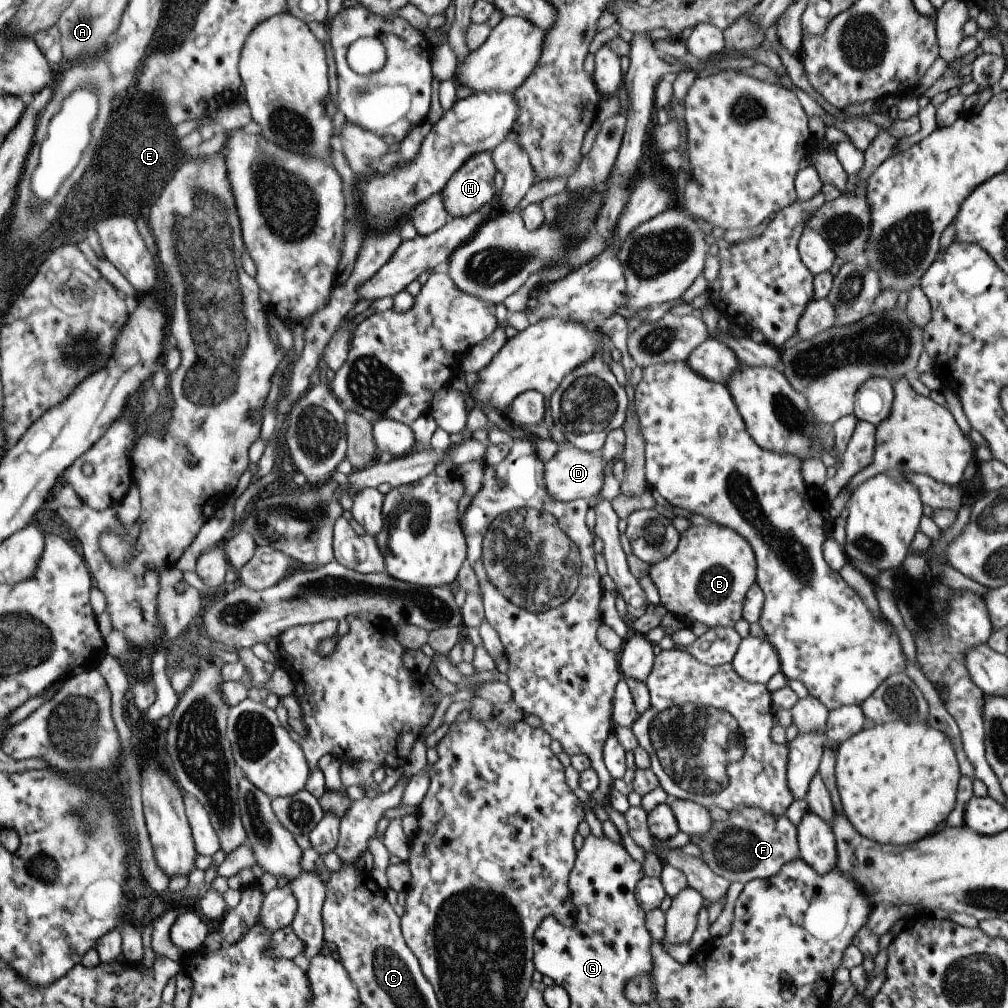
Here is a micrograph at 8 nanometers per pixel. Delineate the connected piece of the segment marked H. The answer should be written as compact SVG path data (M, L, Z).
M490 152L470 156L439 192L447 218L464 217L489 207L495 194L495 171Z

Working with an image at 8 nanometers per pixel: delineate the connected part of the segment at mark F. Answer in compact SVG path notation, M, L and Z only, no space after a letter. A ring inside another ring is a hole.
M737 807L727 811L727 818L713 821L706 835L692 834L691 842L699 847L702 862L727 882L745 884L753 879L772 877L789 861L800 858L796 826L783 815L766 813L759 807Z

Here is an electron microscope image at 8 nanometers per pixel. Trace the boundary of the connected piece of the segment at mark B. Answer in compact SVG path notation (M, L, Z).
M714 522L697 526L691 525L678 535L679 540L675 550L669 554L669 556L666 556L665 559L660 560L655 564L651 564L649 570L647 571L651 582L653 582L655 588L657 589L660 600L659 604L663 606L664 611L670 612L675 617L683 616L683 618L685 618L685 620L689 620L689 622L701 622L701 624L705 624L705 626L708 627L733 627L737 620L742 618L741 611L743 597L745 596L749 586L751 586L755 580L756 562L749 543L740 534L737 534L730 528L718 525Z

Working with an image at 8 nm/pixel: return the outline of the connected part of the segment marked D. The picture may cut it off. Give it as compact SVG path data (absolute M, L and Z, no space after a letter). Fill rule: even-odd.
M569 445L559 448L555 455L544 464L543 478L548 495L560 501L597 496L603 484L603 467L605 464L606 462L598 452L582 451Z

